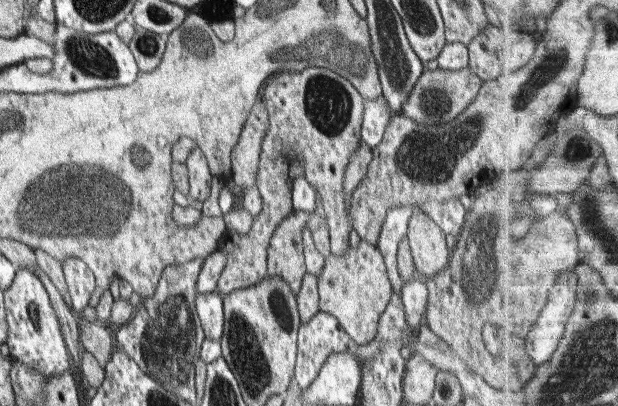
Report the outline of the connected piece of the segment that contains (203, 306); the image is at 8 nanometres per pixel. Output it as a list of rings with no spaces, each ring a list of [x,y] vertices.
[[[218,291],[198,294],[195,306],[205,337],[220,342],[225,322],[223,295]]]

